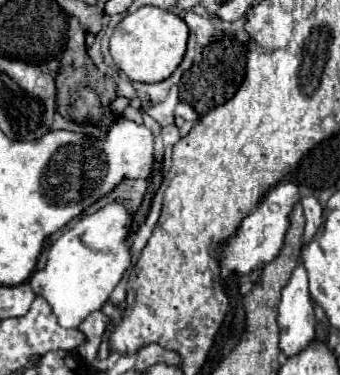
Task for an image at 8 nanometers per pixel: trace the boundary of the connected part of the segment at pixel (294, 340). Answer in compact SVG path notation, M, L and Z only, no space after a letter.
M301 263L293 271L289 283L283 287L277 323L281 329L279 349L287 357L303 351L315 337L313 303L307 289L307 273Z

